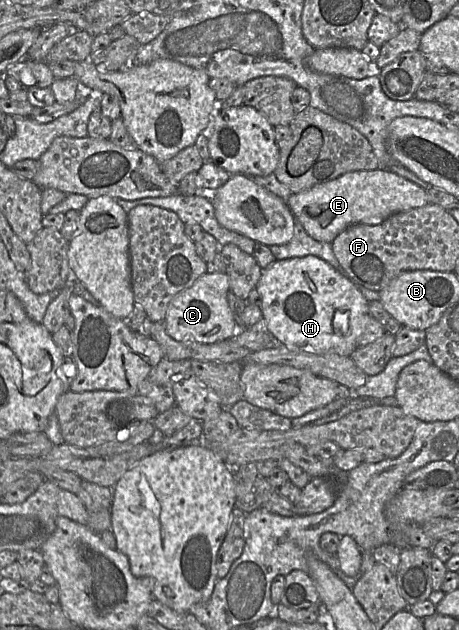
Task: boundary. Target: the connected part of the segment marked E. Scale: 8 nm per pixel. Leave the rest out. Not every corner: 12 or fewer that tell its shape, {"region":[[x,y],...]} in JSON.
{"region":[[388,169],[291,194],[316,241],[423,207],[427,190]]}

